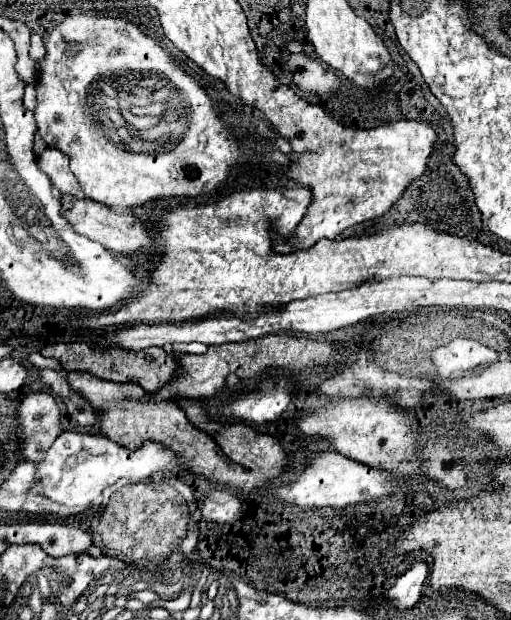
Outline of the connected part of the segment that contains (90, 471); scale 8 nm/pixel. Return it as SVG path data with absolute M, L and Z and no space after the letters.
M66 431L48 449L44 461L36 465L36 491L68 507L88 505L90 501L94 503L108 485L116 483L122 477L130 481L142 481L154 471L166 467L180 469L178 453L166 449L164 445L158 445L158 441L144 441L138 449L126 449L124 445L118 445L104 435Z

